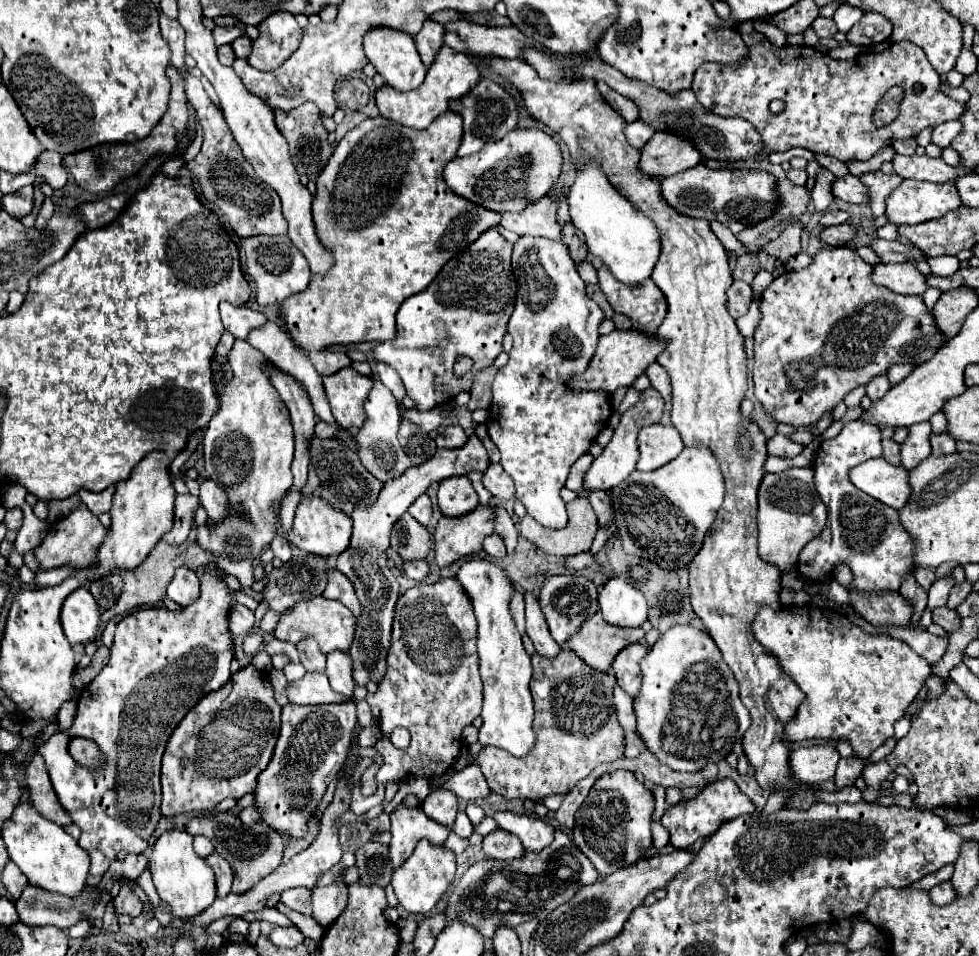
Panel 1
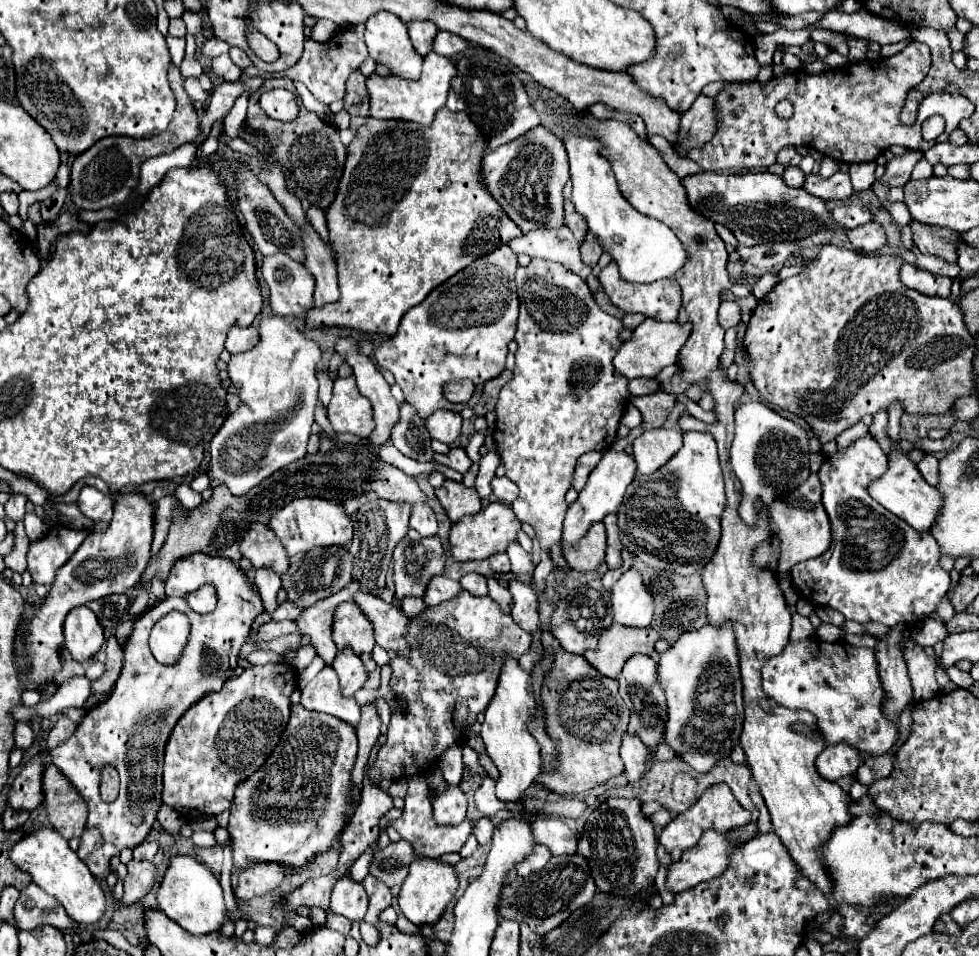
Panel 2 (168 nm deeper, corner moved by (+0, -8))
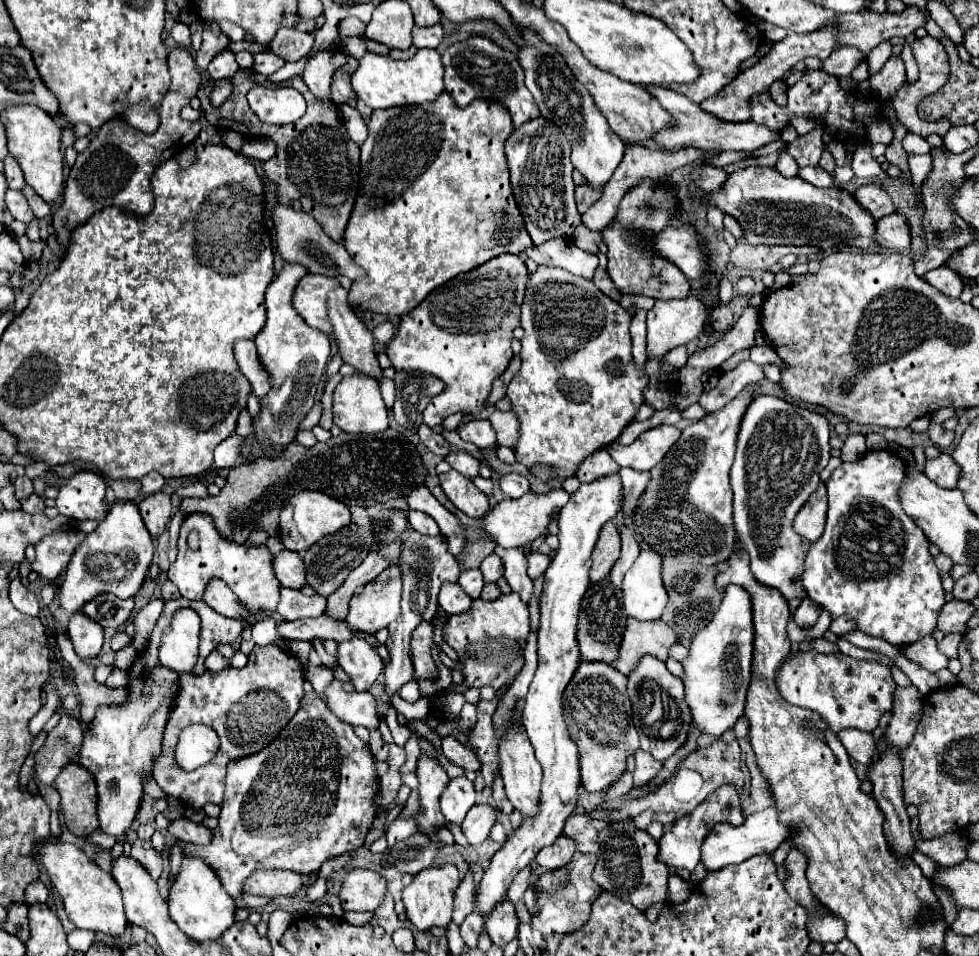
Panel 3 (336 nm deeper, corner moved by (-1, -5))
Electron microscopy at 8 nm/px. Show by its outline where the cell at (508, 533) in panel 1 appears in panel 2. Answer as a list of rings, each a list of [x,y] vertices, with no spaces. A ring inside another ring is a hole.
[[[510,543],[508,545],[508,557],[512,561],[512,573],[516,575],[530,575],[534,571],[534,561],[532,561],[532,555],[528,551],[524,551],[518,543]]]

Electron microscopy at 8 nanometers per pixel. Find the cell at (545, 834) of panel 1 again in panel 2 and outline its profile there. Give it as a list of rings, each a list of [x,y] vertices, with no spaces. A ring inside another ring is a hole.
[[[538,817],[532,821],[534,839],[540,845],[546,845],[554,855],[574,855],[578,853],[578,833],[574,833],[560,819]]]

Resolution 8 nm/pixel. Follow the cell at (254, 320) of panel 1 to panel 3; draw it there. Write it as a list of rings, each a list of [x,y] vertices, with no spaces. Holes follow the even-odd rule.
[[[237,340],[233,344],[235,360],[245,374],[245,378],[251,382],[251,388],[257,398],[265,394],[265,374],[261,374],[261,366],[257,366],[257,350],[253,340]]]

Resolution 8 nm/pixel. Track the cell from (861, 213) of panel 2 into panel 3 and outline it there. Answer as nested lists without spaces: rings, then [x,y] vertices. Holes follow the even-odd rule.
[[[877,182],[857,188],[857,190],[853,192],[853,198],[855,198],[855,202],[857,202],[863,210],[867,210],[875,220],[895,212],[895,206],[893,206],[889,194],[887,194],[885,188],[883,188],[881,184],[877,184]]]

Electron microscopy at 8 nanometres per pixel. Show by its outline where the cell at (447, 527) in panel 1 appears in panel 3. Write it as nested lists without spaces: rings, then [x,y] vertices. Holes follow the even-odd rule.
[[[551,490],[547,494],[529,492],[517,500],[509,500],[509,498],[501,500],[495,508],[491,508],[483,516],[481,530],[501,548],[523,548],[531,544],[539,534],[545,534],[549,520],[553,520],[553,516],[567,504],[567,500],[569,500],[569,494],[565,490]]]

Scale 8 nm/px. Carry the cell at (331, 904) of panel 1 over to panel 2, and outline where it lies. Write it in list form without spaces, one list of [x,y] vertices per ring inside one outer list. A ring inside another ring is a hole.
[[[344,873],[334,885],[330,909],[350,921],[362,921],[368,909],[368,895],[364,893],[362,883],[356,883],[350,873]]]

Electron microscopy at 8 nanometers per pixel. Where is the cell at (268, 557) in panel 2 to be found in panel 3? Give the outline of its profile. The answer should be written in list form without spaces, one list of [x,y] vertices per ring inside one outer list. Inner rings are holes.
[[[281,550],[279,554],[273,554],[273,570],[281,586],[301,588],[305,584],[305,568],[295,552]]]

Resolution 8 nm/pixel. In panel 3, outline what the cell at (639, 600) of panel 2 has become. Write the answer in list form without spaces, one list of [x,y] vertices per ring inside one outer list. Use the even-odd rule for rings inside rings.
[[[643,548],[623,578],[623,604],[629,618],[657,620],[667,604],[661,582],[661,556]]]

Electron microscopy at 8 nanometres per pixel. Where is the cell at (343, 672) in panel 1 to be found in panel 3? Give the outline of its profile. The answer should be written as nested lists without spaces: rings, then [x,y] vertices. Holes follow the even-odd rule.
[[[351,638],[347,642],[339,642],[337,662],[347,672],[357,692],[369,690],[369,686],[377,680],[377,676],[383,670],[379,654],[363,638]]]

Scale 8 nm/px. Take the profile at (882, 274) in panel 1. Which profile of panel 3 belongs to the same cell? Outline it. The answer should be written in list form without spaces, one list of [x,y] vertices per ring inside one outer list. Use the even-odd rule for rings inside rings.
[[[939,266],[935,270],[929,270],[925,276],[923,276],[933,288],[937,288],[939,292],[951,296],[951,298],[959,298],[961,290],[963,290],[963,282],[961,282],[961,276],[957,272],[953,272],[949,266]]]

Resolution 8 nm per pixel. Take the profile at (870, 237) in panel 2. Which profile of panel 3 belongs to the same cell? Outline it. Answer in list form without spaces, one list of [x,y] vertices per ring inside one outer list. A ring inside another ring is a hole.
[[[889,214],[875,222],[875,244],[887,250],[903,252],[911,244],[907,222],[901,214]]]

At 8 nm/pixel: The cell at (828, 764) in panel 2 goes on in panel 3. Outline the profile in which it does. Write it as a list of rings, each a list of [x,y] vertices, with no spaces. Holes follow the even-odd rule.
[[[845,728],[839,734],[841,744],[845,746],[849,758],[853,758],[859,764],[869,766],[873,752],[875,752],[875,744],[873,744],[873,736],[869,732],[861,732],[855,728]]]

